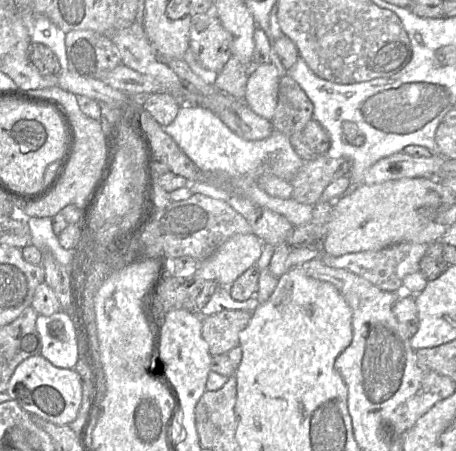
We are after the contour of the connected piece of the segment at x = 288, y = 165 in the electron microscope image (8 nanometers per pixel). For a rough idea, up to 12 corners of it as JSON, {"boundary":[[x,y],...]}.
{"boundary":[[182,104],[163,128],[203,172],[273,174],[304,163],[274,130],[245,140],[212,111]]}

